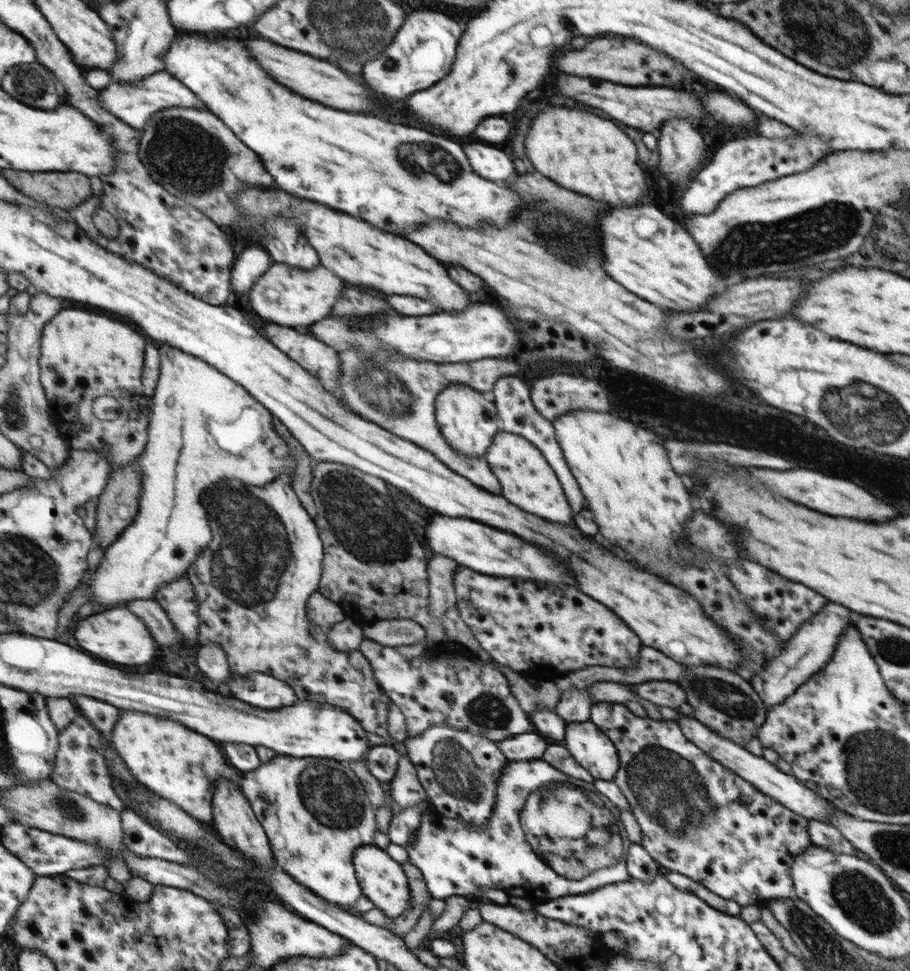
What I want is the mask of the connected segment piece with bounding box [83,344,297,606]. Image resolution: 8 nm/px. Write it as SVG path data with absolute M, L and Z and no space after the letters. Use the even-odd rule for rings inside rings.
M169 344L159 347L161 374L152 396L149 440L145 452L138 457L143 472L140 510L137 519L105 550L99 567L83 580L89 590L89 602L105 606L123 606L123 602L131 600L151 600L165 582L177 580L193 567L200 555L206 552L205 546L213 540L204 505L204 497L210 490L235 478L252 486L265 487L281 474L289 474L293 484L297 468L291 445L275 429L274 414L248 389L193 353Z

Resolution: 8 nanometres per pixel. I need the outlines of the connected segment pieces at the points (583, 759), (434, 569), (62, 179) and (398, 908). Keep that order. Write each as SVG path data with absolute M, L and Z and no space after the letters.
M590 720L565 723L563 746L594 779L611 781L619 770L616 747Z
M433 556L429 560L429 600L428 610L434 618L442 619L447 609L455 606L457 600L453 590L453 574L462 566L445 556Z
M3 170L13 186L25 192L31 198L43 200L51 206L75 208L91 199L90 176L79 172L17 172L17 170Z
M371 844L359 846L353 852L352 862L355 864L356 878L360 880L365 896L375 908L379 908L385 916L393 919L409 910L408 877L403 876L402 866L391 860L384 850Z

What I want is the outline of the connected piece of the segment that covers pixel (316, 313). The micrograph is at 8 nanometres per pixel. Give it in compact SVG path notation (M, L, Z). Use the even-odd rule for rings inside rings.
M275 264L269 272L253 286L247 294L251 308L265 320L291 328L307 328L323 320L341 296L343 280L327 268L317 268L317 272L301 272L299 268L289 268L287 264Z

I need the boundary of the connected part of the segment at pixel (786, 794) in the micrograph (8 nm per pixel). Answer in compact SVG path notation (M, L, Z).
M677 712L677 715L678 719L675 722L679 723L681 732L694 745L697 745L699 749L703 749L707 755L713 757L713 760L716 760L719 764L725 766L725 768L732 770L737 776L749 781L749 784L756 786L762 793L769 795L773 800L779 801L785 808L789 808L791 812L803 816L807 820L817 820L817 822L823 823L827 823L829 814L835 812L836 808L829 801L801 785L801 783L797 782L796 777L784 773L779 769L779 766L770 764L762 756L755 756L749 753L743 747L733 743L731 739L725 739L725 737L719 736L715 731L705 726L696 718L689 718L689 716L681 714L681 712Z

